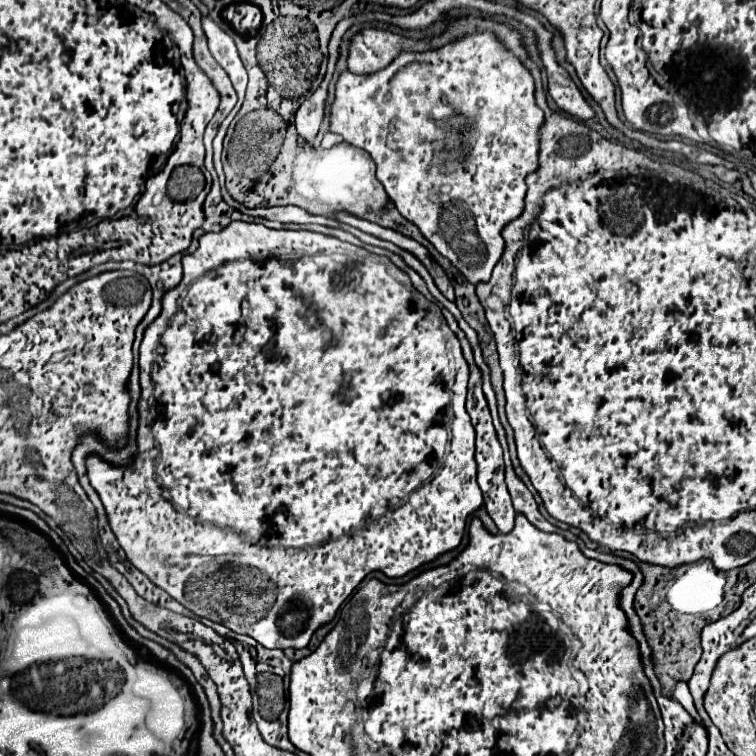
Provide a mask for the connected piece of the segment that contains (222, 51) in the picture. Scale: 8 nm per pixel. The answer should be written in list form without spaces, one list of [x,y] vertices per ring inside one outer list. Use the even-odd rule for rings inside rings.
[[[210,16],[202,18],[202,28],[206,32],[212,56],[228,72],[228,76],[230,76],[230,80],[234,84],[234,90],[238,94],[238,104],[242,104],[246,84],[248,84],[248,76],[246,76],[246,68],[244,68],[244,64],[242,64],[242,60],[238,56],[234,40],[220,26],[216,26]]]

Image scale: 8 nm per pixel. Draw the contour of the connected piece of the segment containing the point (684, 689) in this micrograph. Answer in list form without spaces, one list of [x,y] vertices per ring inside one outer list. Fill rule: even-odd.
[[[678,682],[675,686],[675,699],[682,704],[682,706],[687,710],[687,712],[698,722],[702,727],[705,725],[700,718],[694,704],[693,697],[689,691],[688,685],[685,682]]]

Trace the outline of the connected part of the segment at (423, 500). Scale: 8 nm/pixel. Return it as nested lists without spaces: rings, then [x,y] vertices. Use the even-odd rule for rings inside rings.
[[[232,222],[230,226],[226,226],[222,232],[208,232],[200,238],[200,246],[194,254],[186,254],[182,258],[182,266],[184,266],[184,278],[180,282],[180,286],[176,286],[174,290],[168,290],[164,294],[164,310],[162,314],[148,326],[142,346],[140,346],[140,386],[142,386],[142,398],[140,398],[140,428],[138,428],[138,456],[134,458],[134,464],[128,468],[118,468],[112,464],[102,462],[98,456],[90,456],[86,466],[88,466],[88,478],[92,482],[92,486],[96,488],[96,492],[102,498],[102,504],[106,508],[112,532],[116,534],[120,546],[124,548],[128,560],[140,570],[144,572],[156,586],[160,586],[164,592],[168,592],[174,600],[178,600],[180,604],[184,604],[190,612],[194,612],[198,618],[208,618],[212,622],[218,622],[226,628],[230,628],[232,632],[238,634],[246,634],[252,636],[256,642],[260,642],[264,648],[306,648],[314,636],[314,632],[318,628],[322,628],[324,624],[332,622],[338,608],[342,606],[342,602],[356,590],[356,586],[370,574],[370,572],[384,572],[390,578],[402,578],[410,572],[414,572],[416,568],[436,560],[440,554],[450,552],[454,548],[460,546],[462,538],[464,538],[464,530],[468,520],[484,506],[484,498],[482,498],[482,490],[476,482],[476,462],[474,462],[474,428],[470,424],[470,418],[466,414],[464,402],[466,402],[466,390],[468,390],[468,364],[462,358],[460,352],[460,342],[458,338],[450,332],[448,324],[442,320],[442,314],[438,310],[438,306],[434,304],[420,304],[414,298],[414,290],[406,288],[404,284],[400,284],[398,280],[392,278],[390,274],[390,260],[384,256],[376,256],[366,252],[364,248],[340,242],[338,238],[332,236],[324,236],[324,234],[316,234],[316,232],[308,232],[308,230],[272,230],[266,228],[264,224],[252,224],[252,222]],[[216,558],[224,558],[224,566],[240,566],[240,574],[204,574],[204,578],[196,578],[196,574],[200,574],[200,570],[204,570],[204,566],[208,566],[208,562],[216,562]]]

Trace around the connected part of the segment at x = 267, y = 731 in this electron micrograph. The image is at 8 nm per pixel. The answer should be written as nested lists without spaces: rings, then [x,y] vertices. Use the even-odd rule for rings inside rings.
[[[282,711],[280,718],[276,722],[266,722],[266,720],[258,720],[258,728],[262,738],[282,750],[288,752],[296,752],[296,746],[292,746],[292,742],[288,740],[288,727],[287,727],[288,711]],[[262,722],[262,724],[260,724]]]

